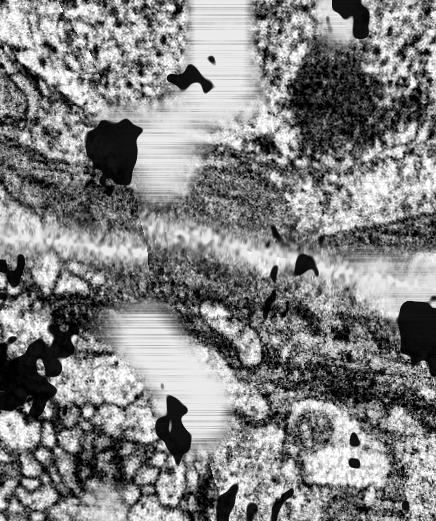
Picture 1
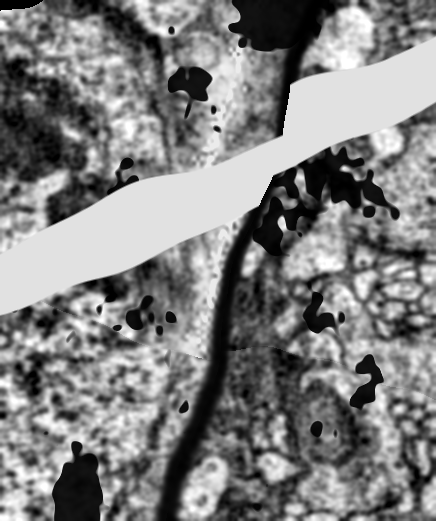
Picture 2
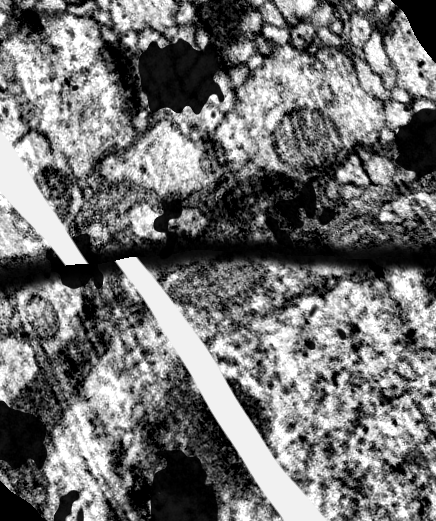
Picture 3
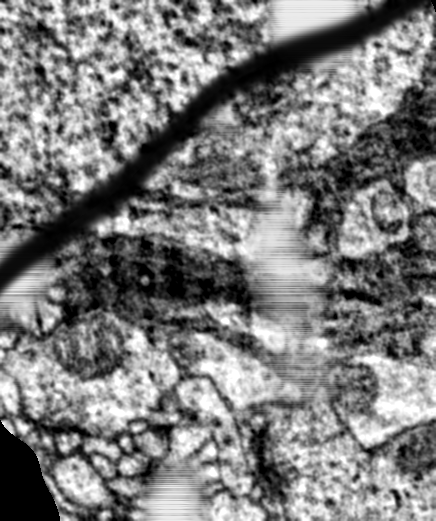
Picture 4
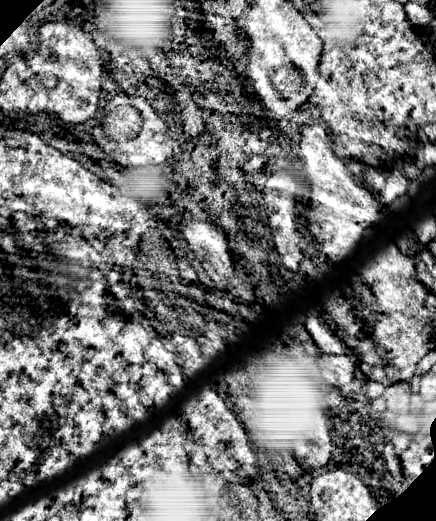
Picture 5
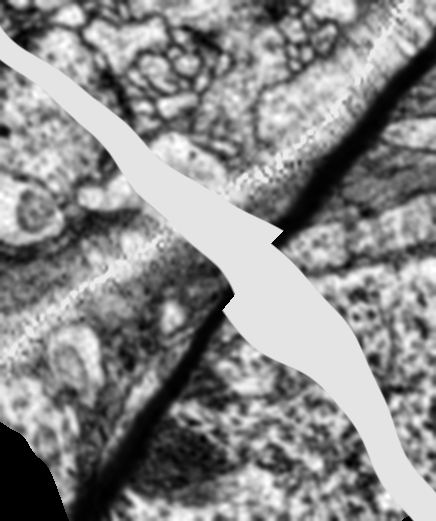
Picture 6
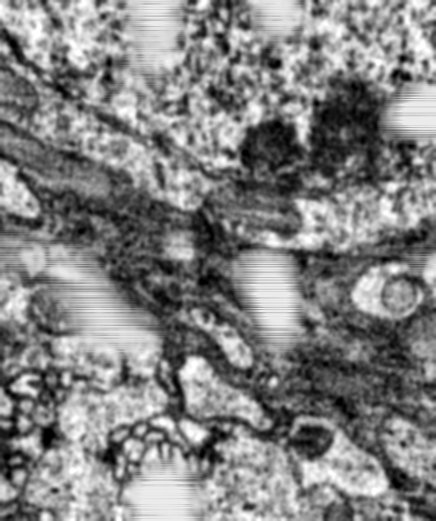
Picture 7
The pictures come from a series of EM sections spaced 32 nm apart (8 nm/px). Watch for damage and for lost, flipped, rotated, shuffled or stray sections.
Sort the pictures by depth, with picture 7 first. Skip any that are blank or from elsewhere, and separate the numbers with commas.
7, 2, 6, 5, 1, 3, 4

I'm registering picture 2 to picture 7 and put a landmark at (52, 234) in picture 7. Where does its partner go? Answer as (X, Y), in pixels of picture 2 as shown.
(238, 445)

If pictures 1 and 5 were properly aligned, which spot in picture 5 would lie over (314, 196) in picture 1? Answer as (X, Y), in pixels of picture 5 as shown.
(114, 234)

